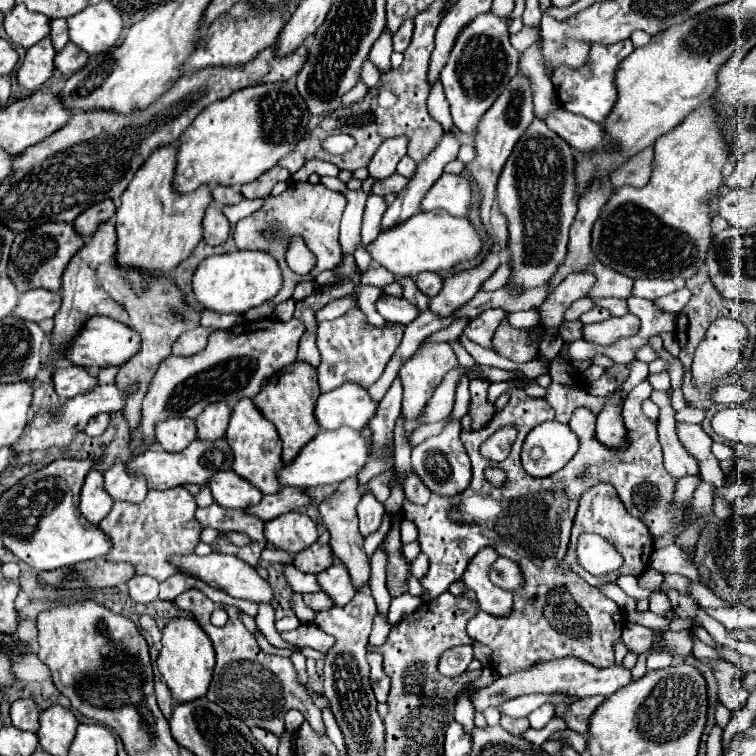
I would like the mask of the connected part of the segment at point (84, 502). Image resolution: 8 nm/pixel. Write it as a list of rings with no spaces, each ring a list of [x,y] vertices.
[[[92,471],[88,473],[88,477],[84,479],[82,485],[82,493],[80,493],[80,513],[90,521],[90,523],[98,523],[102,521],[108,511],[112,509],[112,499],[108,497],[108,493],[104,493],[104,479],[102,473]]]

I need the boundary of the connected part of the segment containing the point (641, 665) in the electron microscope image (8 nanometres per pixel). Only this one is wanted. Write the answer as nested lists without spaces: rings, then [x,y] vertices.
[[[651,650],[648,651],[648,653],[642,653],[640,657],[638,657],[638,661],[636,661],[636,665],[632,667],[632,679],[636,681],[636,679],[640,679],[640,677],[644,677],[647,673],[646,668],[646,660],[648,655],[651,653]]]

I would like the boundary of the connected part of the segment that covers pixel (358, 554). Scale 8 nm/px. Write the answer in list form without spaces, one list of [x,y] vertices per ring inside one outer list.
[[[350,477],[346,481],[342,481],[336,491],[332,495],[328,495],[322,503],[320,503],[320,515],[330,531],[330,547],[336,553],[336,557],[346,565],[354,587],[358,587],[360,583],[370,579],[370,561],[364,553],[364,537],[358,531],[358,515],[356,515],[356,505],[360,503],[364,495],[364,487],[358,483],[356,477]]]

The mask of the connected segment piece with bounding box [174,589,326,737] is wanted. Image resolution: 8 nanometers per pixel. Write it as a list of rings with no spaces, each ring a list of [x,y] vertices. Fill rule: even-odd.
[[[198,589],[184,591],[174,599],[174,603],[184,613],[196,617],[196,621],[200,623],[200,627],[206,629],[216,649],[216,669],[206,693],[210,701],[216,701],[224,711],[238,717],[248,727],[262,727],[266,731],[272,731],[276,737],[284,733],[284,711],[298,709],[318,735],[326,735],[322,711],[312,703],[308,691],[296,681],[296,671],[292,661],[280,655],[264,653],[258,647],[256,637],[240,621],[240,609],[226,605],[224,609],[228,613],[228,623],[224,627],[214,627],[210,623],[210,615],[214,609],[220,609],[220,603],[210,601],[202,591]]]

